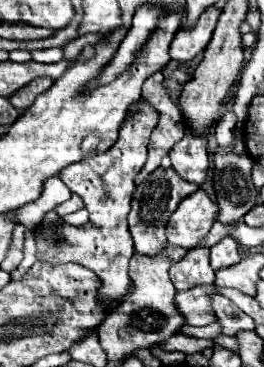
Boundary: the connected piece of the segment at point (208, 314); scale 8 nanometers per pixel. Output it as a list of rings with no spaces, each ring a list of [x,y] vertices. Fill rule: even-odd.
[[[194,286],[176,294],[178,310],[186,318],[188,326],[206,326],[218,320],[210,302],[210,298],[216,294],[216,286]]]

